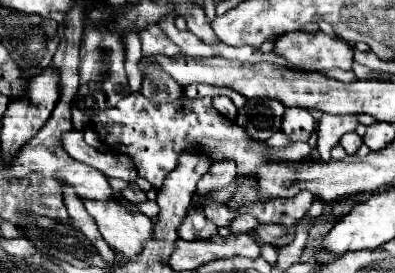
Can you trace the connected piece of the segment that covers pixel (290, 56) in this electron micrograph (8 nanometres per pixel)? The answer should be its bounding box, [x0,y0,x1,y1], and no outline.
[275,32,353,70]

